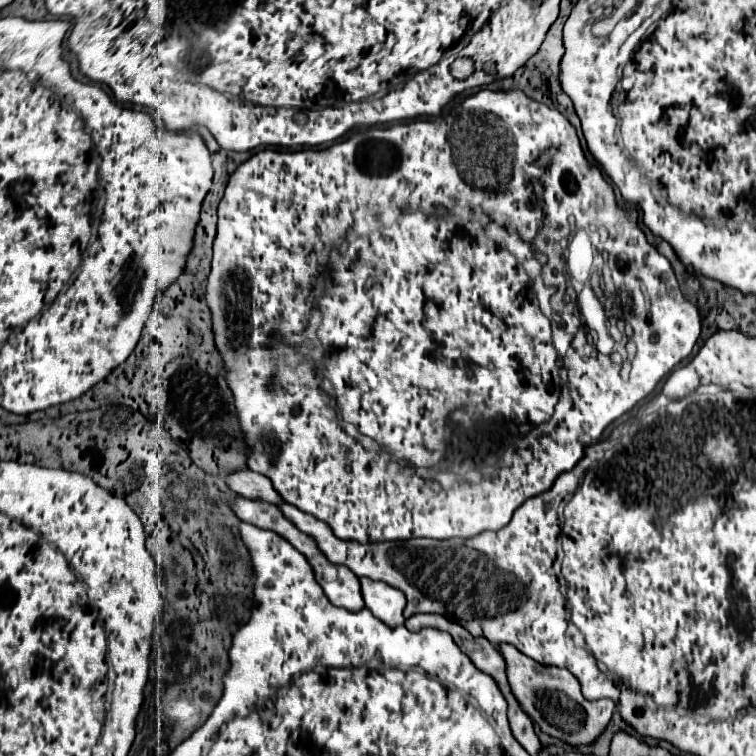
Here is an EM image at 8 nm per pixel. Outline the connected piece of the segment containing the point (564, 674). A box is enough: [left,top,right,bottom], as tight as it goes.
[499,643,615,745]

